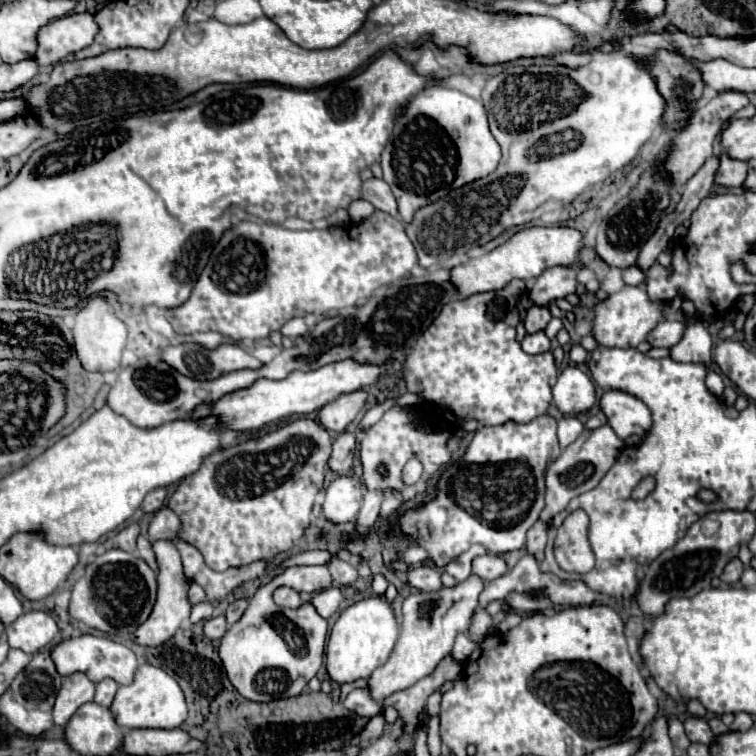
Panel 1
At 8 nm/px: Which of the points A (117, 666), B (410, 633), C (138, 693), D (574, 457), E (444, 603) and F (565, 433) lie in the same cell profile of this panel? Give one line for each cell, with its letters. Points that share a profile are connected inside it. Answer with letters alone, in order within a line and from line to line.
A
B E
C
D
F

